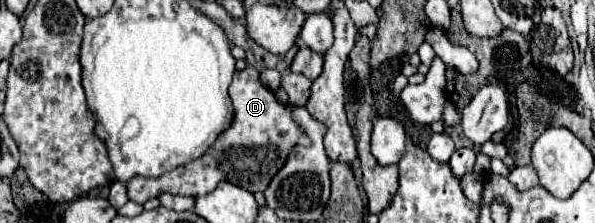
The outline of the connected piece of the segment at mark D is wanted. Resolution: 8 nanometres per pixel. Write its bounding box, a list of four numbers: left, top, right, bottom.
[126,66,308,204]

